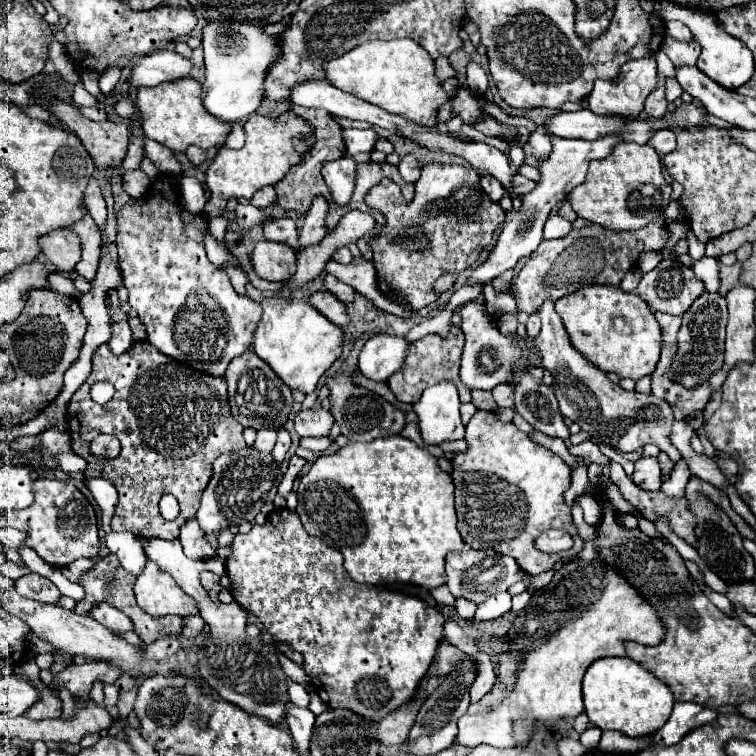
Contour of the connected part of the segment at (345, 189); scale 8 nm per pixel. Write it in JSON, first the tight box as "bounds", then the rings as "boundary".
{"bounds":[321,154,357,206],"boundary":[[[345,154],[343,158],[339,158],[335,162],[327,162],[327,166],[323,166],[323,170],[321,170],[325,184],[331,190],[331,198],[339,206],[345,206],[353,194],[355,168],[357,168],[357,162],[353,160],[353,156]]]}

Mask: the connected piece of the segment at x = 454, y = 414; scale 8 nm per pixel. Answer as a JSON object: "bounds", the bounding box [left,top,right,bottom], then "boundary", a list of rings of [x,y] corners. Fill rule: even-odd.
{"bounds":[413,380,465,444],"boundary":[[[451,380],[429,386],[419,402],[413,404],[413,410],[419,416],[421,438],[427,444],[441,444],[445,440],[465,436],[465,428],[459,418],[459,404],[457,386]]]}

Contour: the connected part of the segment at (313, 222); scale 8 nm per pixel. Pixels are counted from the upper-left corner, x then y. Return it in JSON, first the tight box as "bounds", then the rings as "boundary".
{"bounds":[297,196,327,252],"boundary":[[[317,196],[313,200],[311,210],[305,216],[305,224],[303,224],[301,232],[299,232],[299,248],[297,248],[297,252],[301,252],[307,246],[317,244],[317,242],[323,240],[323,236],[327,234],[325,222],[323,222],[325,214],[327,214],[327,200],[323,196]]]}

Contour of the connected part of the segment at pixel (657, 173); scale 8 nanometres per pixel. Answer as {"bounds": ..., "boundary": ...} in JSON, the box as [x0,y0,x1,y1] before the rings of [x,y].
{"bounds":[567,142,671,230],"boundary":[[[619,142],[607,158],[591,160],[589,172],[583,184],[575,186],[567,200],[573,210],[609,230],[637,230],[647,226],[651,220],[663,216],[671,198],[671,186],[661,174],[661,158],[649,144],[627,144]]]}

